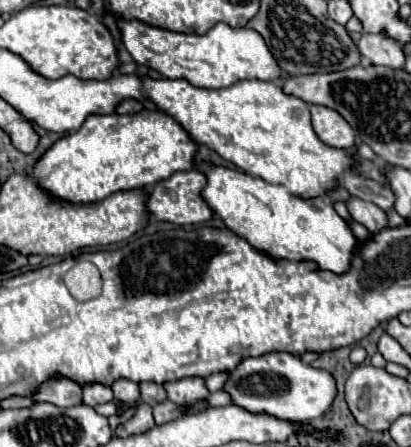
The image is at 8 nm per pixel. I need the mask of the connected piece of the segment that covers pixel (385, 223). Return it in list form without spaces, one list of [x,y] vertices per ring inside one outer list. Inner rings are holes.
[[[351,197],[347,201],[347,209],[353,215],[353,219],[361,225],[365,225],[373,235],[377,235],[379,231],[389,227],[389,219],[387,213],[383,209],[379,209],[375,203],[367,203],[363,199]]]

